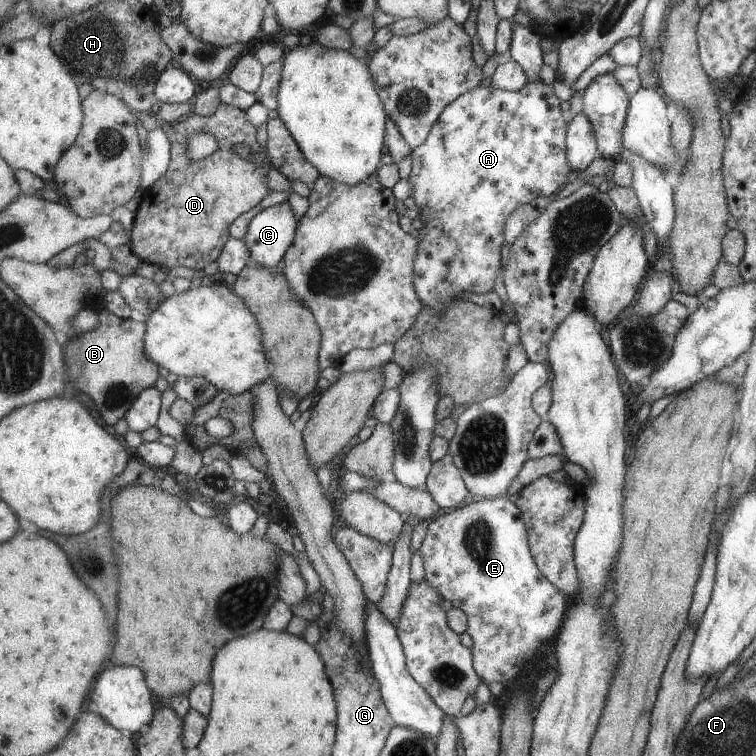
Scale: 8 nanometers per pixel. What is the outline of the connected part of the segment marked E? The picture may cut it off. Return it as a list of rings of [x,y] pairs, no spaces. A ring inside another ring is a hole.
[[[497,495],[493,498],[488,499],[473,499],[469,502],[464,502],[458,507],[452,510],[445,510],[445,513],[440,513],[439,515],[433,517],[432,521],[428,522],[427,530],[425,531],[425,536],[421,542],[418,551],[421,554],[422,565],[424,570],[425,582],[429,587],[435,589],[442,599],[449,600],[452,606],[459,608],[466,614],[466,633],[472,638],[473,651],[473,666],[476,668],[476,673],[481,679],[482,683],[491,684],[491,682],[499,682],[499,684],[505,684],[509,680],[513,680],[523,664],[533,657],[535,654],[544,651],[546,648],[552,645],[557,632],[560,630],[561,618],[563,618],[563,612],[565,612],[565,599],[557,587],[554,587],[552,583],[548,581],[540,573],[538,568],[535,568],[536,563],[531,560],[531,551],[527,548],[528,536],[525,536],[526,526],[524,525],[524,519],[520,514],[520,510],[517,508],[516,503],[507,500],[506,495]]]

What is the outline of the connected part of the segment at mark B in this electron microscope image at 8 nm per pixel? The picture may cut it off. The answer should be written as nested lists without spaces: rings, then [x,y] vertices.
[[[99,305],[100,325],[82,332],[63,344],[68,381],[87,394],[104,422],[113,426],[136,400],[137,393],[149,388],[163,373],[144,353],[144,322],[122,319]]]

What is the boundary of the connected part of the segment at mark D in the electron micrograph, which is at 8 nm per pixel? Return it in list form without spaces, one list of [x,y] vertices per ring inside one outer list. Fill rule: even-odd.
[[[220,103],[217,110],[206,117],[190,111],[178,121],[167,126],[165,136],[170,142],[170,159],[167,170],[148,189],[140,192],[127,244],[139,262],[153,263],[166,269],[185,267],[194,271],[202,270],[222,253],[224,242],[230,237],[228,235],[229,225],[241,213],[259,206],[260,200],[267,196],[267,178],[265,178],[267,172],[261,168],[265,162],[269,165],[266,148],[261,147],[255,140],[255,128],[246,117],[245,111],[225,103]],[[201,131],[212,134],[216,138],[218,147],[209,156],[193,162],[187,158],[185,143],[191,134]],[[239,143],[249,146],[251,160],[244,160],[231,152],[231,147]]]

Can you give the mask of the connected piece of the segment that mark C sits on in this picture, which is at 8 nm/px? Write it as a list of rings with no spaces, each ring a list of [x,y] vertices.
[[[287,201],[260,208],[248,222],[242,239],[247,245],[251,263],[277,269],[289,244],[292,244],[298,222]]]

